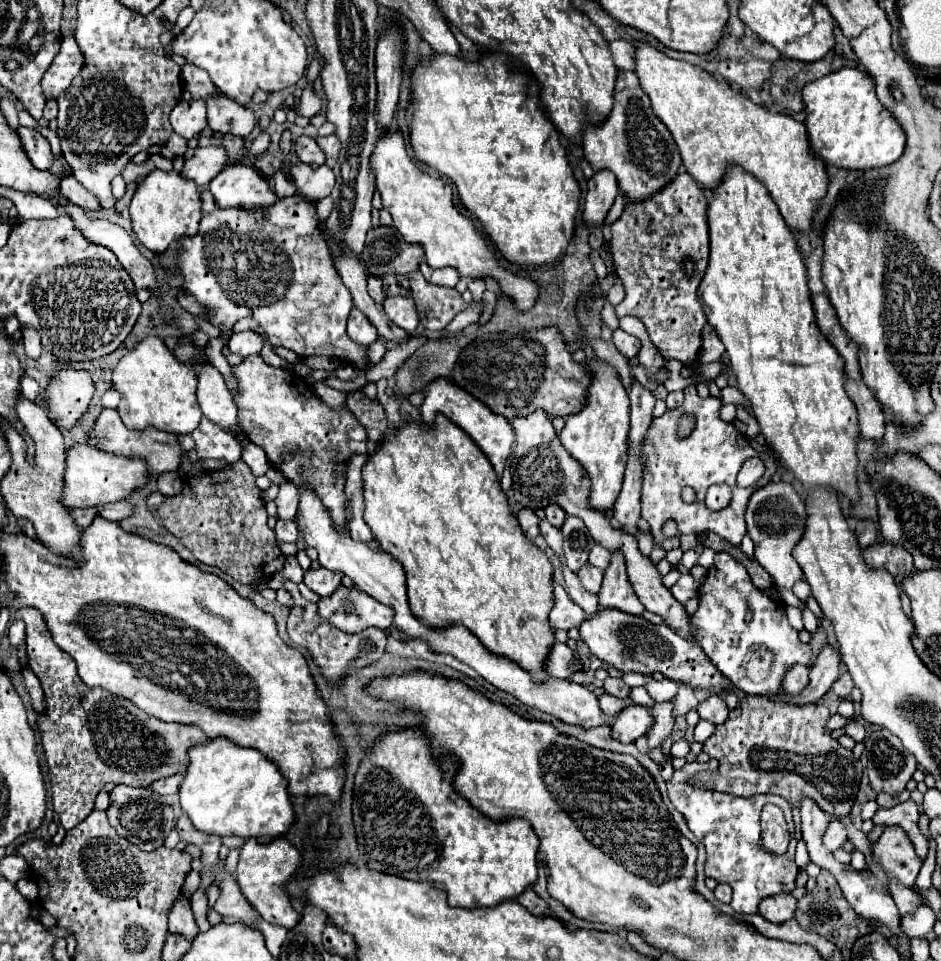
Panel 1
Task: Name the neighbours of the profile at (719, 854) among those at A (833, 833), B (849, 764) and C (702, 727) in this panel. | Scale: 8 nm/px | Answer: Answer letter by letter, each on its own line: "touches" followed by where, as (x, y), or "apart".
A: apart
B: touches (732, 793)
C: apart

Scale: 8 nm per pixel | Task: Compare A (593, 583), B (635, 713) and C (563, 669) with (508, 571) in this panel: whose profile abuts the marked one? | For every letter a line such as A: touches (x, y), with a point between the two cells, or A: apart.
A: apart
B: apart
C: touches (547, 659)

